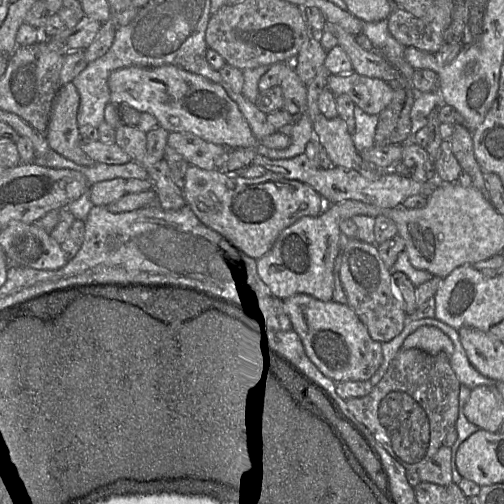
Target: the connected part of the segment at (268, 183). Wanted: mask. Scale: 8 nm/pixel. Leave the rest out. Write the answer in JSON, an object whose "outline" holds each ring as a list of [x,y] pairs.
{"outline":[[[190,165],[185,174],[182,193],[185,205],[203,226],[233,249],[253,257],[267,252],[284,228],[301,217],[318,216],[325,208],[324,199],[311,186],[298,180],[284,178],[274,172],[266,172],[255,178],[243,178],[227,176],[217,169],[204,170]]]}

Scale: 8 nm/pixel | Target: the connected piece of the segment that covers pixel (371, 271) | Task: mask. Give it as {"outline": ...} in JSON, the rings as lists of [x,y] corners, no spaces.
{"outline":[[[350,238],[342,254],[340,280],[348,306],[365,325],[374,341],[389,342],[400,334],[406,317],[410,315],[404,311],[402,300],[392,284],[391,271],[380,258],[376,244]]]}

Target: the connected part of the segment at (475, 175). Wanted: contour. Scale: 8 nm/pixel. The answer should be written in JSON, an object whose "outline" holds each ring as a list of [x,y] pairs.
{"outline":[[[455,124],[449,142],[462,170],[471,177],[472,186],[487,195],[484,172],[474,153],[472,132],[463,125]]]}

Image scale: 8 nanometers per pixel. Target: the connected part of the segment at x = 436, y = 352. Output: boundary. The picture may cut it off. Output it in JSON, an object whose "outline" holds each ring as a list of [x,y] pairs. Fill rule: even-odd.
{"outline":[[[421,326],[409,334],[401,349],[417,348],[438,358],[450,358],[454,352],[451,340],[438,328]]]}

